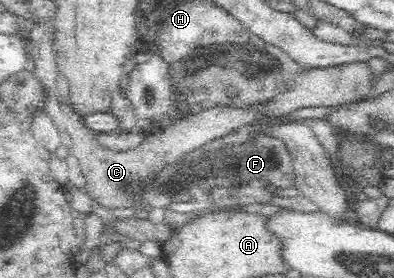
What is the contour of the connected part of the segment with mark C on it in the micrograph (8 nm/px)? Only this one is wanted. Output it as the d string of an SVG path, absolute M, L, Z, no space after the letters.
M40 17L38 21L33 22L25 36L28 42L27 52L36 66L33 73L46 83L45 115L60 132L61 145L66 147L70 155L78 159L81 171L87 179L86 193L94 201L110 209L124 205L128 207L131 203L129 200L133 191L132 187L138 188L142 179L150 177L164 163L170 163L190 151L196 151L204 143L210 143L228 133L237 132L242 127L253 126L254 128L260 124L270 125L271 121L278 117L289 120L289 115L298 109L338 108L344 104L357 102L369 94L372 84L372 75L367 65L342 65L342 67L328 69L304 70L289 79L289 85L284 92L270 97L267 101L244 105L244 107L212 106L211 109L203 110L199 115L190 116L180 123L152 133L152 137L146 138L137 148L125 152L113 152L99 142L97 133L84 124L84 119L71 109L70 103L60 104L58 102L55 80L59 74L53 57L54 41L56 41L54 24L52 17Z

